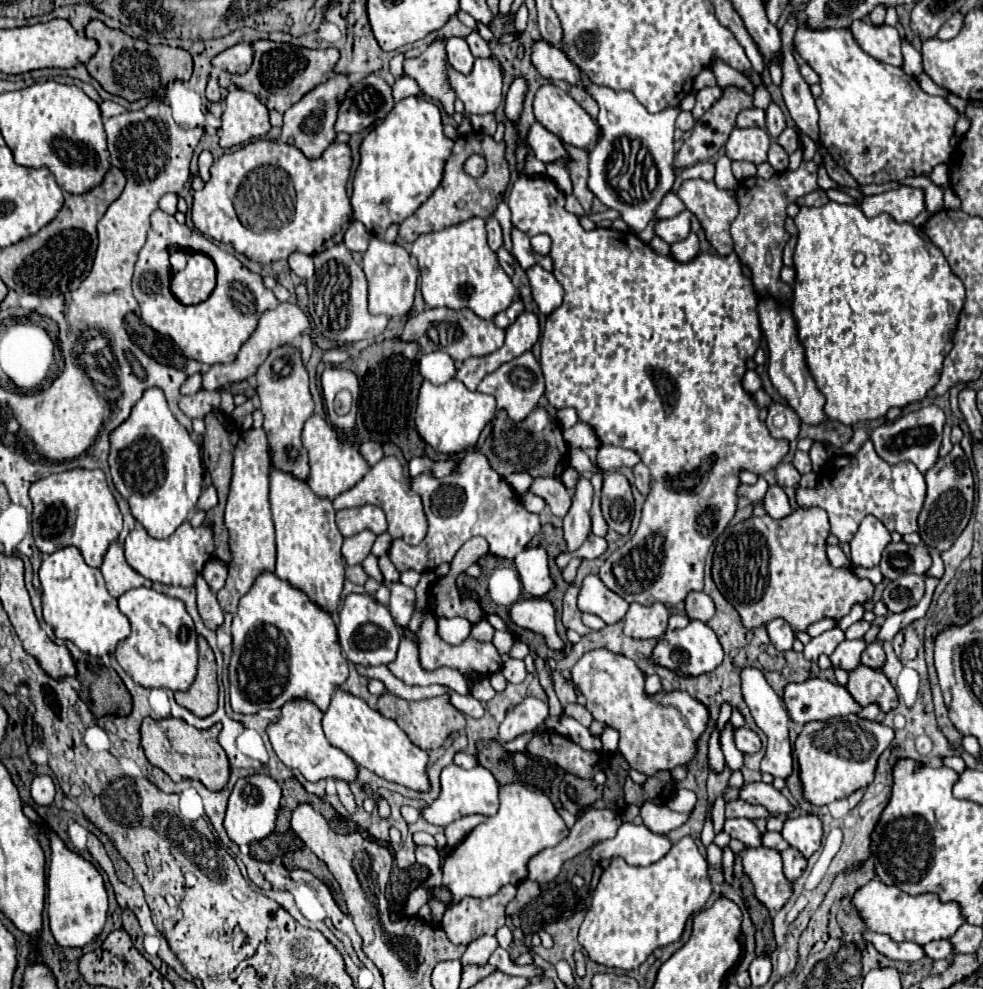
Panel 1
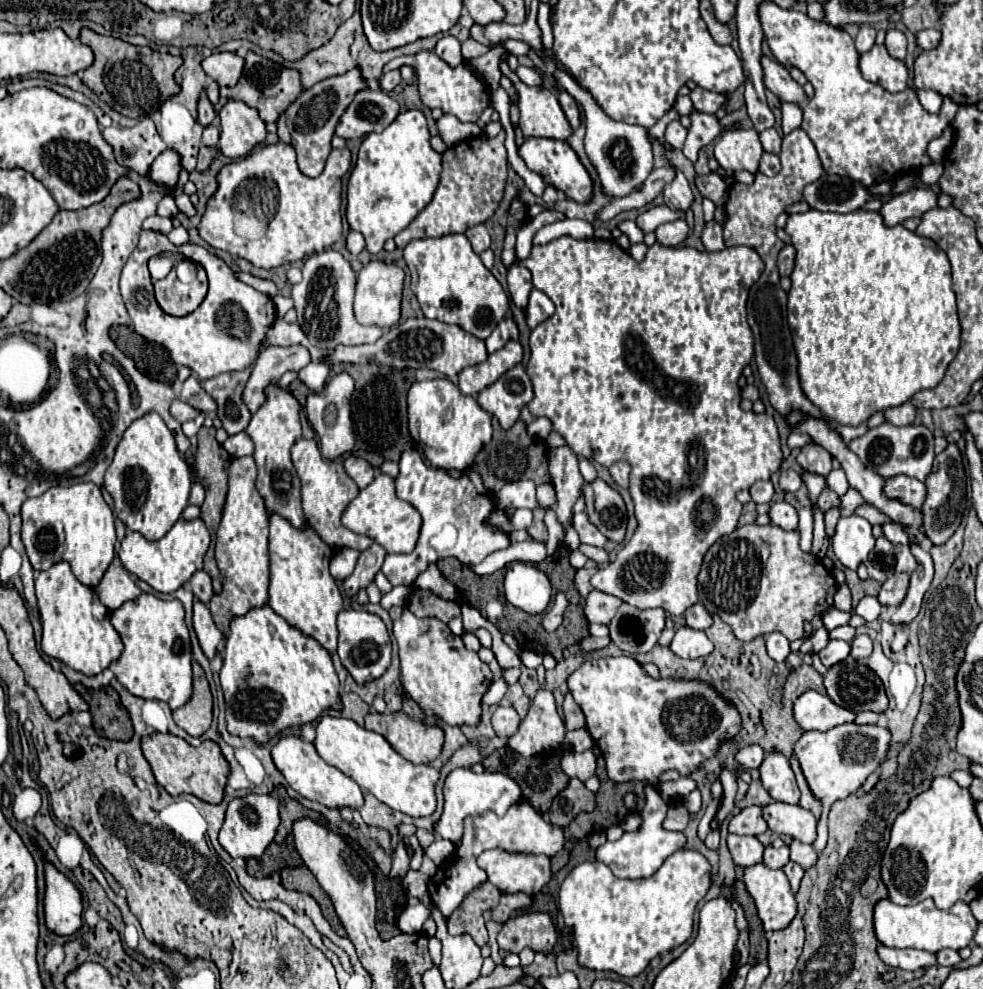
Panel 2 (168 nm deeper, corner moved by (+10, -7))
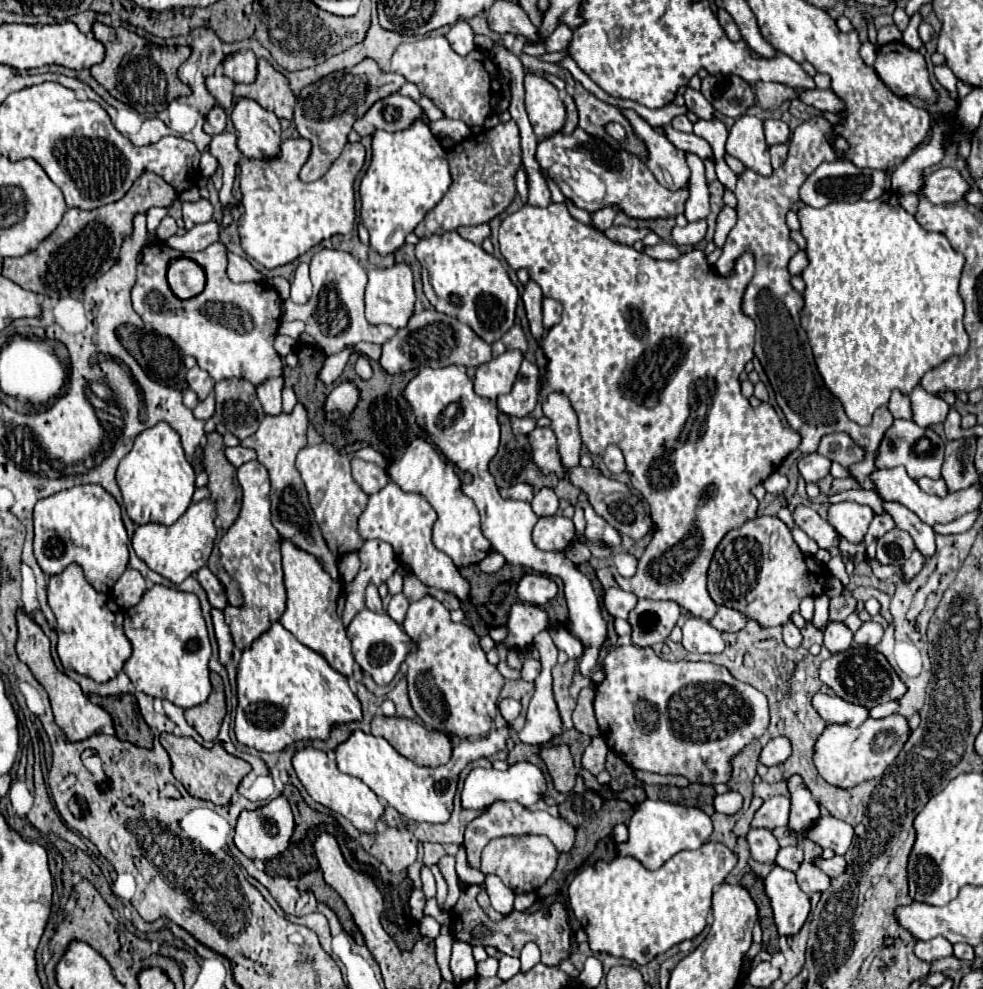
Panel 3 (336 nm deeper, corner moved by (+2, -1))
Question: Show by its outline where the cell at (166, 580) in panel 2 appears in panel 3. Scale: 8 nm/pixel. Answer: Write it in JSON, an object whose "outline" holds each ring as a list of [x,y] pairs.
{"outline":[[[203,499],[199,503],[191,503],[189,509],[171,527],[157,523],[147,523],[137,527],[131,545],[137,557],[145,561],[149,569],[153,569],[155,573],[163,575],[165,579],[177,585],[183,583],[189,575],[197,573],[207,563],[217,537],[217,527],[213,521],[215,521],[215,507],[209,499]]]}

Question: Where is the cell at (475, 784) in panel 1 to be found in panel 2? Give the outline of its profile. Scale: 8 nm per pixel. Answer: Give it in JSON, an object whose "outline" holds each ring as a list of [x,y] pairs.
{"outline":[[[455,769],[449,773],[445,781],[445,807],[439,823],[435,825],[435,833],[447,841],[451,841],[455,847],[461,843],[461,833],[463,833],[463,819],[467,815],[481,815],[483,811],[491,809],[497,811],[499,815],[505,815],[507,809],[515,803],[521,801],[521,787],[519,783],[505,775],[505,773],[473,773],[469,769]]]}

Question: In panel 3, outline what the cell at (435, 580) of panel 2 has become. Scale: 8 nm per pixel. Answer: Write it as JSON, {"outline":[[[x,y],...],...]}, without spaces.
{"outline":[[[389,481],[379,493],[369,495],[369,503],[359,517],[359,533],[365,541],[381,539],[381,541],[391,543],[399,563],[411,565],[413,575],[419,581],[423,581],[425,585],[451,593],[459,599],[469,597],[469,581],[465,577],[461,577],[461,573],[455,567],[455,563],[451,561],[451,557],[447,557],[443,551],[439,551],[431,543],[431,527],[433,527],[435,519],[437,519],[437,513],[423,495],[405,493],[403,489],[399,489],[399,485]]]}

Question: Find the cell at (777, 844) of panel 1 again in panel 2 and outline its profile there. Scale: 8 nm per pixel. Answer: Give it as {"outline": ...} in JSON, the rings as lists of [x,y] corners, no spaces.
{"outline":[[[783,845],[781,849],[775,849],[775,847],[767,847],[765,849],[765,857],[763,857],[763,863],[771,869],[783,869],[787,863],[789,863],[789,847]]]}

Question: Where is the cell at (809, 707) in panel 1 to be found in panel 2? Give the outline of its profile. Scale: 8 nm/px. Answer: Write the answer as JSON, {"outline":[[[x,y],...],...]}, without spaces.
{"outline":[[[805,691],[795,701],[793,713],[795,713],[795,721],[803,727],[803,731],[811,731],[811,729],[829,731],[837,725],[855,721],[853,711],[835,705],[827,695],[821,695],[817,691]]]}

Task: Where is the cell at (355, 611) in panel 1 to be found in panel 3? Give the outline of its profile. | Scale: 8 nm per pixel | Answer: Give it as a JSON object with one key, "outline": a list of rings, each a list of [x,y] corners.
{"outline":[[[371,609],[359,611],[353,621],[347,627],[347,637],[351,639],[353,657],[359,663],[359,667],[373,677],[377,685],[389,685],[395,673],[399,671],[399,665],[411,651],[413,643],[407,637],[407,633],[387,615],[387,613],[375,613]]]}

